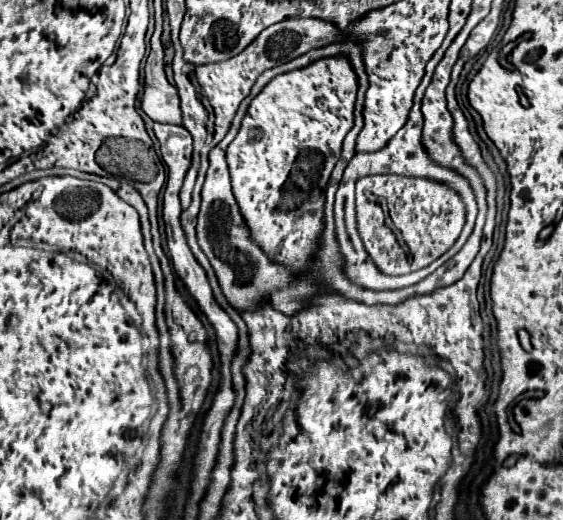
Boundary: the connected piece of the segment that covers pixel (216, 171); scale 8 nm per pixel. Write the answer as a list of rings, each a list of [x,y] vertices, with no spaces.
[[[434,100],[434,162],[438,166],[444,168],[452,168],[456,170],[460,176],[464,176],[472,190],[474,190],[474,198],[478,204],[478,218],[474,224],[474,230],[470,234],[470,238],[466,240],[464,248],[450,258],[446,264],[442,264],[436,272],[432,272],[428,278],[424,278],[422,282],[410,286],[410,288],[402,288],[402,290],[394,290],[394,292],[366,292],[364,288],[358,288],[354,284],[350,284],[350,280],[344,276],[342,272],[342,255],[339,246],[336,244],[336,236],[334,236],[334,216],[332,216],[332,204],[334,204],[334,194],[338,190],[338,180],[342,178],[342,172],[346,168],[346,164],[352,160],[352,156],[356,154],[354,150],[342,148],[342,156],[338,160],[338,164],[334,166],[334,172],[330,176],[328,188],[326,188],[326,202],[324,202],[324,228],[322,234],[318,236],[320,240],[319,247],[314,254],[313,260],[308,262],[304,272],[292,272],[290,268],[282,268],[282,264],[274,264],[266,252],[250,238],[250,228],[246,226],[240,210],[238,210],[238,202],[232,194],[230,188],[230,170],[226,164],[226,156],[224,156],[224,148],[216,146],[210,152],[210,168],[206,174],[206,182],[202,188],[202,208],[198,214],[198,244],[200,248],[206,252],[210,264],[216,270],[218,282],[222,286],[222,292],[226,294],[228,302],[240,310],[240,312],[254,312],[258,310],[258,306],[262,306],[264,302],[270,302],[270,306],[286,316],[294,316],[300,310],[308,308],[310,300],[318,294],[322,294],[324,290],[336,292],[348,300],[356,300],[356,302],[364,302],[364,304],[388,304],[388,306],[396,306],[412,296],[424,296],[430,294],[438,288],[450,286],[454,284],[458,278],[464,276],[468,264],[474,260],[478,248],[480,248],[480,240],[482,240],[482,224],[486,220],[486,188],[482,184],[482,178],[478,176],[478,172],[474,172],[474,168],[462,164],[462,156],[458,156],[458,148],[454,148],[454,142],[450,142],[450,128],[452,128],[454,120],[446,108],[446,100]]]

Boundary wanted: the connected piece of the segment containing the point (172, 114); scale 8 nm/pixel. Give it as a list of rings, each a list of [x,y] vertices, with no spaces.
[[[156,12],[156,30],[150,40],[150,54],[146,60],[146,78],[144,78],[144,96],[142,110],[154,122],[182,124],[180,96],[178,88],[172,86],[164,72],[164,48],[160,42],[162,36],[162,12]]]

